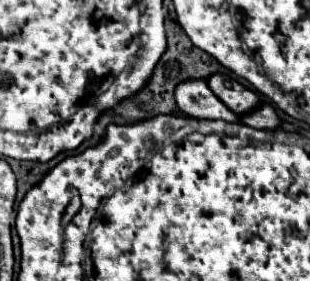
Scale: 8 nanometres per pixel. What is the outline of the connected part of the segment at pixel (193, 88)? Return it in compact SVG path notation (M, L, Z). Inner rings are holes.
M188 78L180 82L174 90L176 104L182 112L194 116L194 118L208 118L208 120L226 120L226 122L238 122L238 116L220 102L212 90L208 88L206 80L200 78Z

